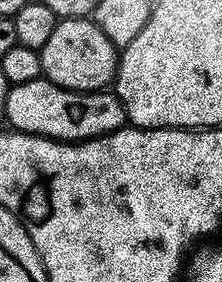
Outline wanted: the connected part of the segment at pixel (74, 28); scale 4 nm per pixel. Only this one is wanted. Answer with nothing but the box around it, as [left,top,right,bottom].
[40,18,120,92]

